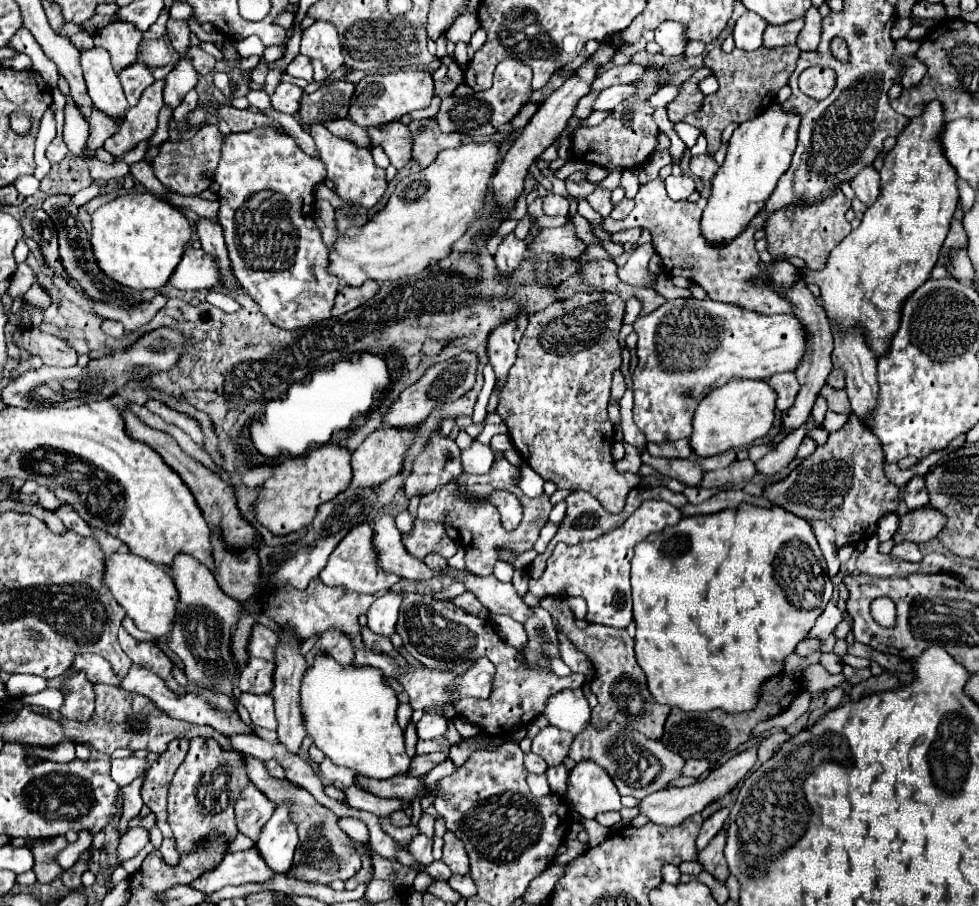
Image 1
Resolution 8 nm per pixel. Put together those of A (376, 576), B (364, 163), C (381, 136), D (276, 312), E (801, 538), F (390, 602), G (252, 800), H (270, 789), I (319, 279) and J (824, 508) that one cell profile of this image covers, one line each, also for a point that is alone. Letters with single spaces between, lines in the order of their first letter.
A
B
C
D I
E
F
G
H
J

